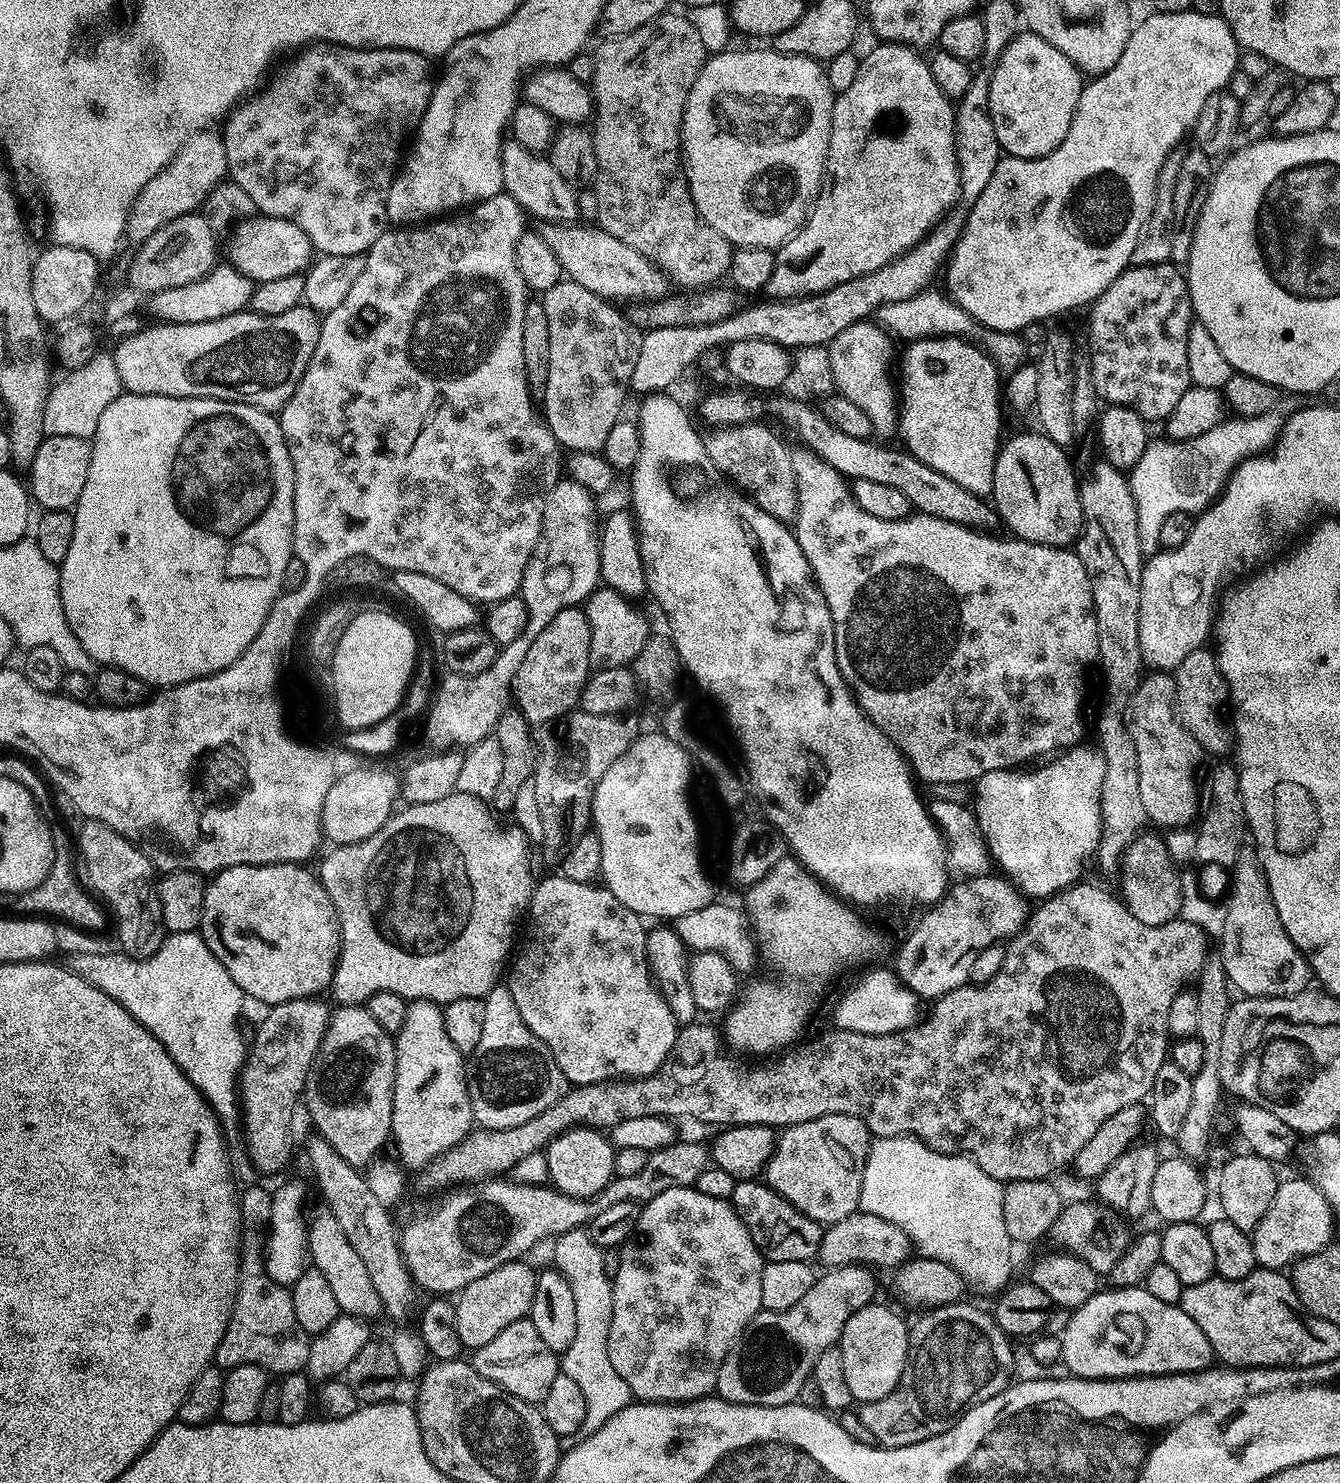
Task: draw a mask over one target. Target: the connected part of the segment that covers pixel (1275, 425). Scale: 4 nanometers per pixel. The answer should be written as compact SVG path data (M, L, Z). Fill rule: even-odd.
M1276 412L1257 416L1228 418L1224 423L1185 440L1153 439L1137 466L1129 475L1129 484L1137 512L1137 536L1144 556L1159 551L1158 534L1170 514L1199 514L1223 492L1232 474L1244 461L1267 453L1281 434L1281 421Z

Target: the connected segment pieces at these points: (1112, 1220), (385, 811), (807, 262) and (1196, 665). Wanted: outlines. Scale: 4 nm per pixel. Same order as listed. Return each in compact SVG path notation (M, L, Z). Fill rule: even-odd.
M1092 1200L1065 1203L1054 1222L1050 1240L1063 1251L1080 1257L1086 1262L1086 1266L1090 1266L1090 1270L1094 1270L1097 1274L1107 1274L1110 1270L1114 1270L1114 1262L1118 1262L1118 1258L1122 1258L1122 1254L1128 1249L1130 1235L1128 1236L1128 1224L1124 1221L1127 1219L1111 1204Z
M352 768L349 772L341 771L336 780L326 790L326 802L322 802L322 818L320 819L320 831L325 841L333 840L333 845L353 844L370 838L370 834L377 832L382 825L394 814L397 807L396 796L401 795L402 784L392 772L383 772L380 768Z
M887 42L877 43L877 48L872 48L868 53L863 53L860 65L858 66L858 74L854 77L854 82L851 86L845 90L845 92L839 93L833 99L832 102L832 129L830 130L830 142L828 143L828 163L826 165L826 187L821 191L820 195L816 197L816 202L812 206L812 211L808 213L807 220L804 221L800 231L795 232L786 243L780 245L775 249L776 261L774 262L774 274L770 274L770 282L766 289L767 295L773 301L779 300L799 300L801 296L817 296L820 292L830 290L834 286L842 286L842 282L850 282L850 278L862 278L862 274L870 274L874 270L878 270L882 266L889 264L894 258L898 258L903 252L909 252L911 248L932 228L935 228L941 220L945 219L946 212L948 211L952 203L958 200L960 195L960 171L956 165L956 110L953 101L948 99L946 94L942 94L942 90L938 90L938 82L934 82L934 74L930 74L928 69L928 60L925 59L917 49L909 48L906 44L889 44Z
M1207 647L1194 650L1194 654L1186 654L1182 662L1174 669L1176 678L1176 720L1198 742L1205 753L1216 758L1233 751L1234 732L1231 727L1224 725L1220 711L1226 708L1226 685L1222 678L1222 670L1216 661L1215 651Z

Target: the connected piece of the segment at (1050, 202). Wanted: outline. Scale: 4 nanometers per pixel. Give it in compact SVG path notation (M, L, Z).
M1194 11L1182 14L1152 12L1141 24L1139 21L1133 27L1130 38L1122 50L1122 58L1118 58L1118 62L1114 62L1114 66L1110 66L1108 72L1089 79L1081 87L1078 106L1070 122L1070 130L1066 130L1066 138L1062 138L1060 145L1050 154L1033 160L1005 155L998 162L998 166L994 166L994 174L990 174L990 182L986 182L986 190L982 190L982 194L978 194L978 198L971 201L969 208L972 209L968 212L968 221L966 219L963 221L960 240L953 248L946 266L946 277L948 276L946 288L956 304L962 306L977 325L987 331L1017 334L1023 333L1023 328L1028 328L1039 320L1048 320L1051 316L1060 316L1063 312L1074 311L1075 308L1087 309L1093 304L1106 290L1106 286L1110 286L1110 282L1114 282L1114 278L1118 278L1118 274L1122 274L1124 269L1132 264L1138 234L1142 226L1146 226L1146 218L1150 218L1150 210L1156 201L1156 183L1158 170L1162 170L1162 162L1166 162L1170 150L1181 147L1183 140L1180 139L1183 136L1187 137L1196 127L1196 119L1198 114L1202 114L1202 106L1206 106L1206 98L1210 98L1215 92L1223 92L1227 89L1230 78L1238 71L1241 51L1230 26L1221 15L1207 16Z

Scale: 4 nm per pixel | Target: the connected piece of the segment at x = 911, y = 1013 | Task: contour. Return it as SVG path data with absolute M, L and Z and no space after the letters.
M882 968L878 972L870 972L857 982L840 1000L836 1008L837 1029L858 1034L882 1036L894 1034L912 1027L917 1023L921 1001L908 987L901 982L895 971Z

